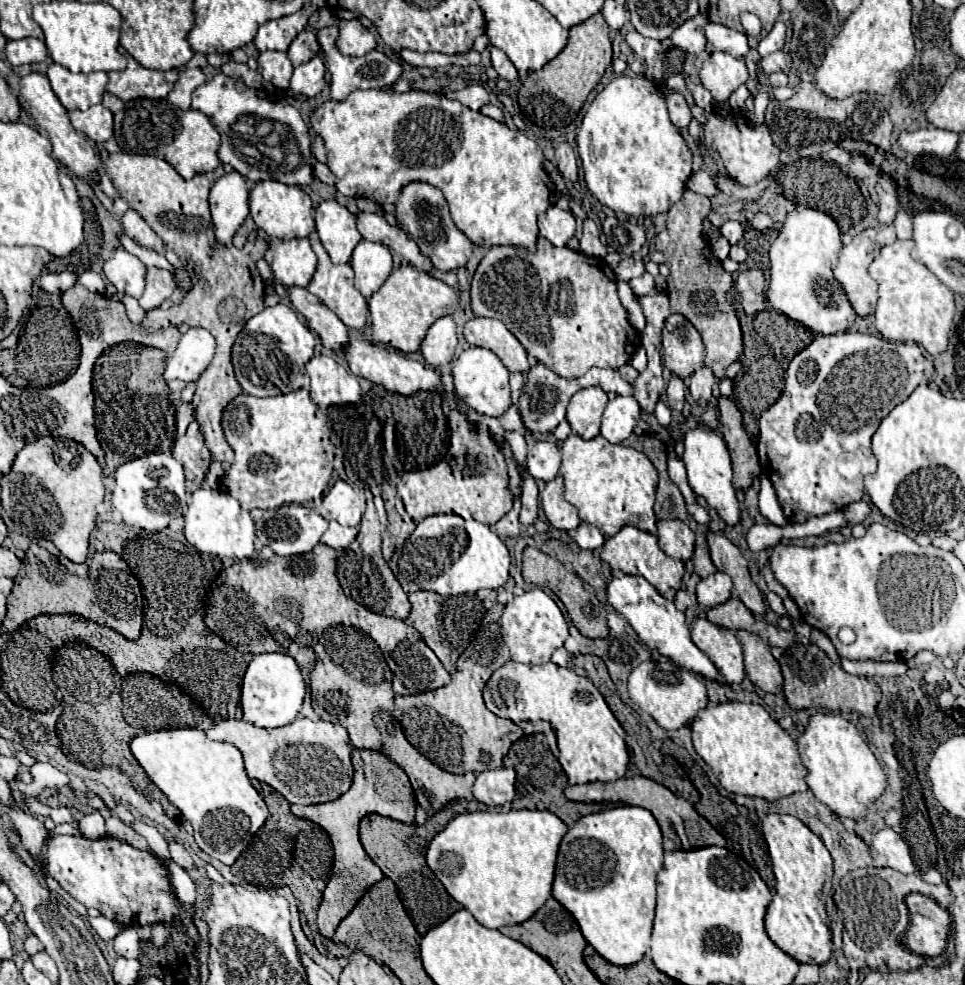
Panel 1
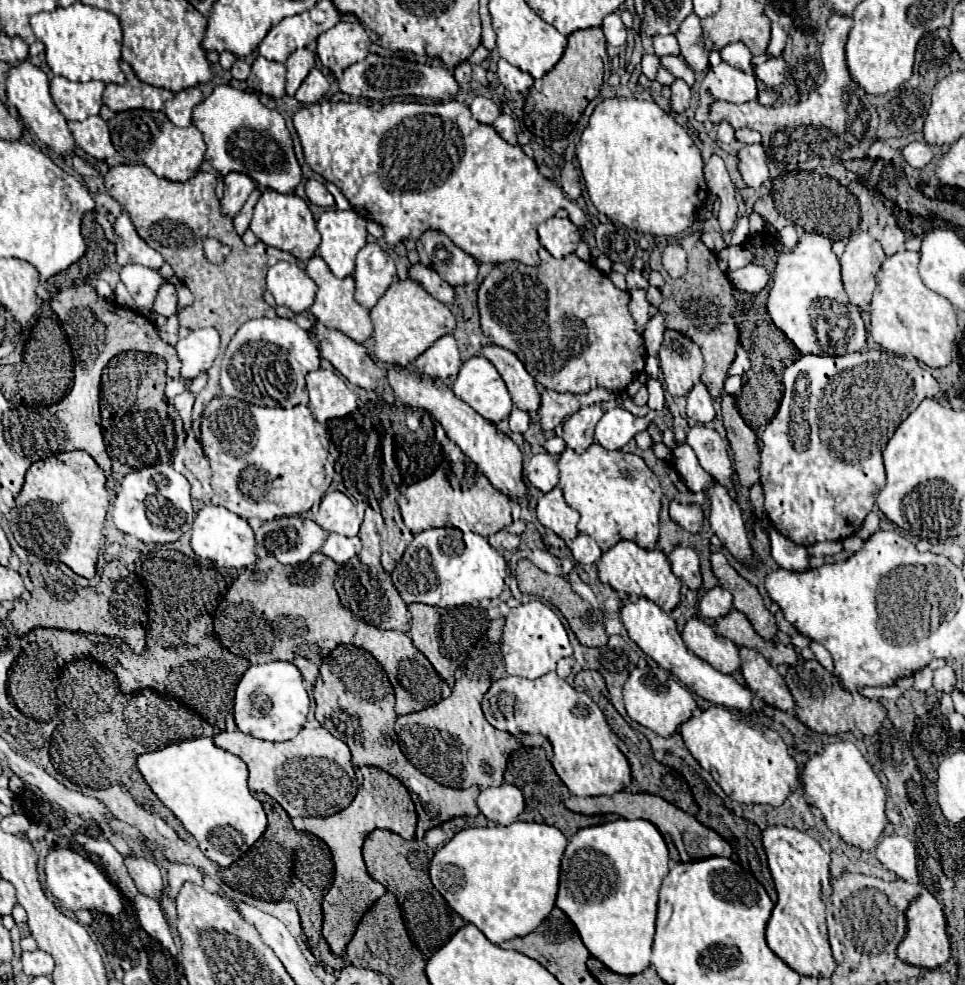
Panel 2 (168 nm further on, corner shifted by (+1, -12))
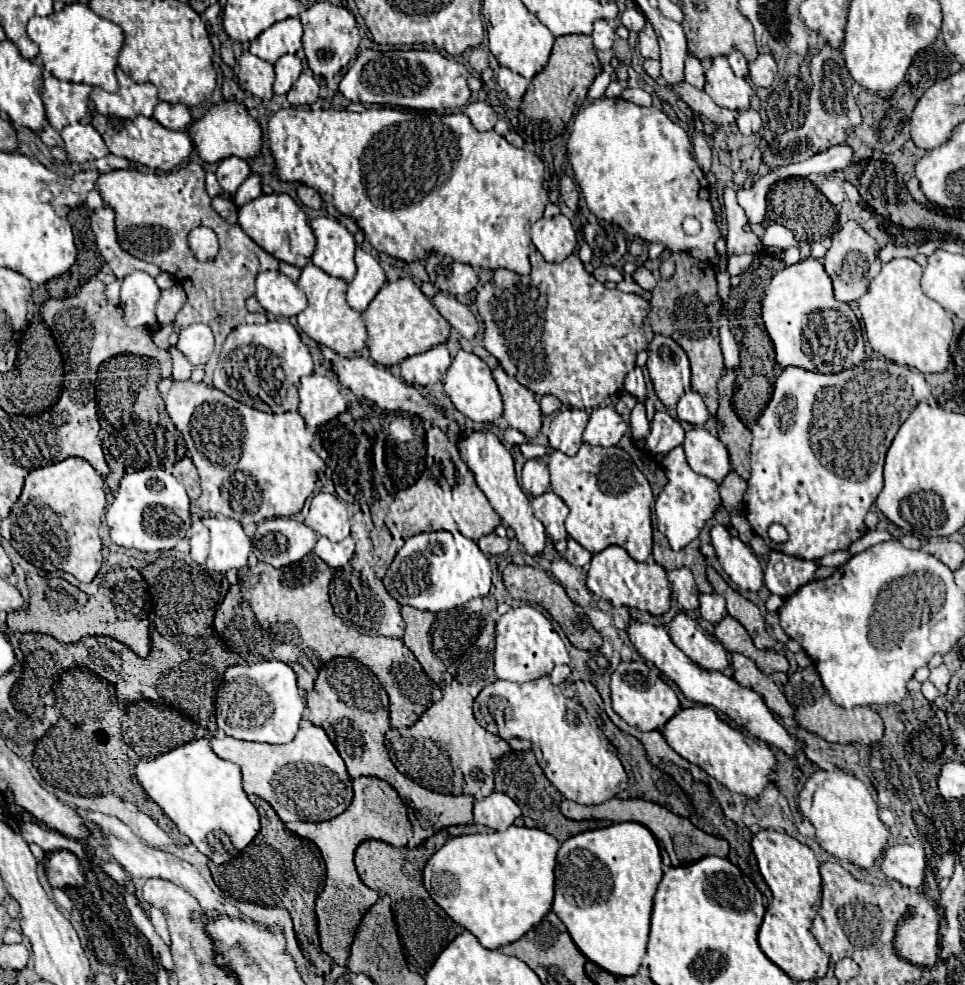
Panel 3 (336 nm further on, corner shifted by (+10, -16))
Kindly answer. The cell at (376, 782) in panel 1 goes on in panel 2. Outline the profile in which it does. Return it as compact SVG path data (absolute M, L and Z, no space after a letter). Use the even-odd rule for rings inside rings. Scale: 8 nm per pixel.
M374 766L356 768L355 774L360 786L358 786L356 798L346 810L332 814L328 818L292 818L292 824L296 830L304 830L322 838L332 852L336 874L334 874L332 888L322 900L322 912L324 912L322 934L328 946L332 948L332 952L338 956L344 956L346 946L356 932L360 918L386 892L386 888L380 882L372 880L366 872L366 866L362 860L364 838L374 828L380 828L380 830L390 830L394 834L400 834L404 840L412 840L414 830L416 830L414 802L400 780L396 780L388 772L374 768Z

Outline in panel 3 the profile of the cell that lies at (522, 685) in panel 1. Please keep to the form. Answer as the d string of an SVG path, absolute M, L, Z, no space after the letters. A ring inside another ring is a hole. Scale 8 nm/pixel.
M541 676L541 678L537 678L533 682L525 682L525 684L495 680L493 684L489 684L483 690L481 696L485 696L485 692L489 692L487 704L491 708L493 720L499 726L499 736L503 740L509 740L511 738L508 743L513 751L527 752L531 750L532 744L532 751L543 772L545 772L545 776L549 778L549 782L565 798L575 800L579 804L601 804L601 802L609 800L609 798L613 798L613 796L617 796L619 792L625 790L625 786L627 786L627 774L625 774L623 764L619 762L619 758L617 758L610 742L599 730L595 730L589 724L585 708L579 702L575 702L571 698L565 698L559 692L559 688L555 684L551 684L549 676Z

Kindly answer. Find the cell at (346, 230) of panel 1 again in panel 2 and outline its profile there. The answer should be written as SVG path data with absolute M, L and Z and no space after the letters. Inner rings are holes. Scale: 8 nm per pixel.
M326 210L318 218L316 226L322 234L318 254L332 274L338 278L352 276L356 268L356 254L364 248L368 238L366 220L354 210Z

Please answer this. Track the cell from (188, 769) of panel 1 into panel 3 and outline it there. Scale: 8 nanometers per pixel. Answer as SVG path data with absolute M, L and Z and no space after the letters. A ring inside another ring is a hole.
M205 738L177 746L157 758L137 762L135 776L137 776L139 784L143 786L143 790L177 824L179 832L183 832L195 844L195 848L201 854L205 854L209 860L213 860L213 864L217 864L217 866L231 860L231 856L241 852L259 834L259 814L241 788L241 768L233 762L219 758L211 750L209 740L205 740Z

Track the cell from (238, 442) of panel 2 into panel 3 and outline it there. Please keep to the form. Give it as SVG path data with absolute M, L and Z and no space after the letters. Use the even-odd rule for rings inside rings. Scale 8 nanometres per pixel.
M191 380L173 382L173 388L165 396L165 406L173 424L183 434L189 454L201 476L203 494L197 498L197 506L201 510L255 524L267 518L289 518L301 512L307 496L311 496L317 488L317 466L323 464L323 460L311 448L311 434L307 432L305 420L299 412L265 414L237 400L231 400L227 394L213 386L203 386L201 382L193 384Z

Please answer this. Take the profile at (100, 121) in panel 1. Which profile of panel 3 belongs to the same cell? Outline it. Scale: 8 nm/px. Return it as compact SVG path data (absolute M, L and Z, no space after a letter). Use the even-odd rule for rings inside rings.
M75 122L61 130L61 138L65 142L65 152L71 162L87 162L97 160L109 154L103 138L91 124Z

